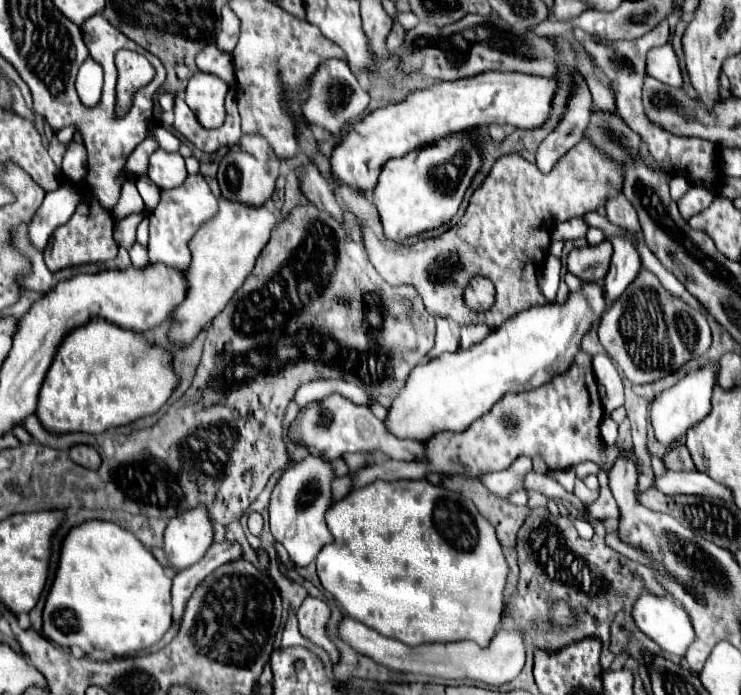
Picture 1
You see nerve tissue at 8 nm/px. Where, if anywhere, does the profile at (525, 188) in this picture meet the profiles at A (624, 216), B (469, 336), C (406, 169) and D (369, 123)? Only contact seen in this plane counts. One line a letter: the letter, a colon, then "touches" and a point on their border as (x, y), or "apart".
A: touches (610, 196)
B: touches (476, 324)
C: touches (382, 225)
D: touches (353, 189)

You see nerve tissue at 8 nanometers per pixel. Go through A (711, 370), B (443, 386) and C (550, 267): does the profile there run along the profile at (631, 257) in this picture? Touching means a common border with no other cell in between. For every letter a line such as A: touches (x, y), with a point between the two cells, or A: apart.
A: apart
B: touches (604, 294)
C: apart

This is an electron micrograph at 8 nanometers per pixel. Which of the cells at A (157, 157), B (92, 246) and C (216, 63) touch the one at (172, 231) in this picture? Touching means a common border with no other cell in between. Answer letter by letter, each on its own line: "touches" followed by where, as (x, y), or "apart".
A: touches (176, 186)
B: apart
C: apart

